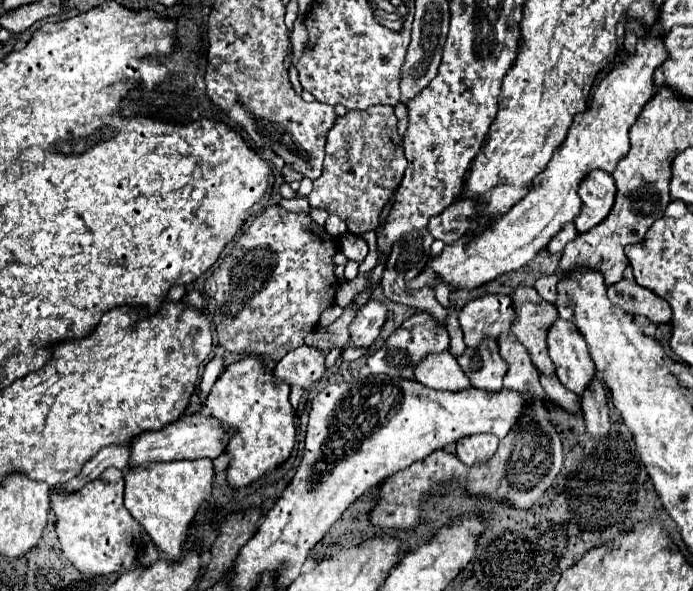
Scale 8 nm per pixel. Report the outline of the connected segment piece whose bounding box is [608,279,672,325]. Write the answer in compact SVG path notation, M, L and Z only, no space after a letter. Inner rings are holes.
M620 279L616 285L610 285L608 299L632 315L648 317L656 325L668 323L672 319L670 305L650 289L636 285L634 279Z

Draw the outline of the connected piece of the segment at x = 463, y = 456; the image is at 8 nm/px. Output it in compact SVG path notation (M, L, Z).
M468 435L456 441L456 455L464 465L488 461L498 449L500 439L496 435Z

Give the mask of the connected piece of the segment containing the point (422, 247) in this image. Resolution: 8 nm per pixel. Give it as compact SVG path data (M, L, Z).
M416 229L416 231L412 231L412 233L402 235L398 241L394 241L394 243L392 243L392 251L390 251L390 255L388 255L388 261L386 261L384 275L382 275L382 279L380 279L380 287L382 287L384 297L388 297L390 301L424 309L424 311L432 313L434 319L438 319L440 323L444 323L444 319L446 319L446 309L436 301L434 291L432 291L430 287L424 287L424 289L420 289L420 291L408 291L408 289L406 289L406 283L410 281L410 277L416 277L416 275L420 273L420 269L424 269L426 261L430 259L430 245L432 245L432 241L434 241L434 237L430 235L428 229Z

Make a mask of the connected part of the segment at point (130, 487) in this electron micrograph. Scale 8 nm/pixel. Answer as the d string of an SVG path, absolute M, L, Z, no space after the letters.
M172 461L172 463L144 463L126 471L124 505L134 519L150 535L158 551L168 559L180 559L188 541L188 527L194 521L200 505L210 497L214 479L212 461Z

